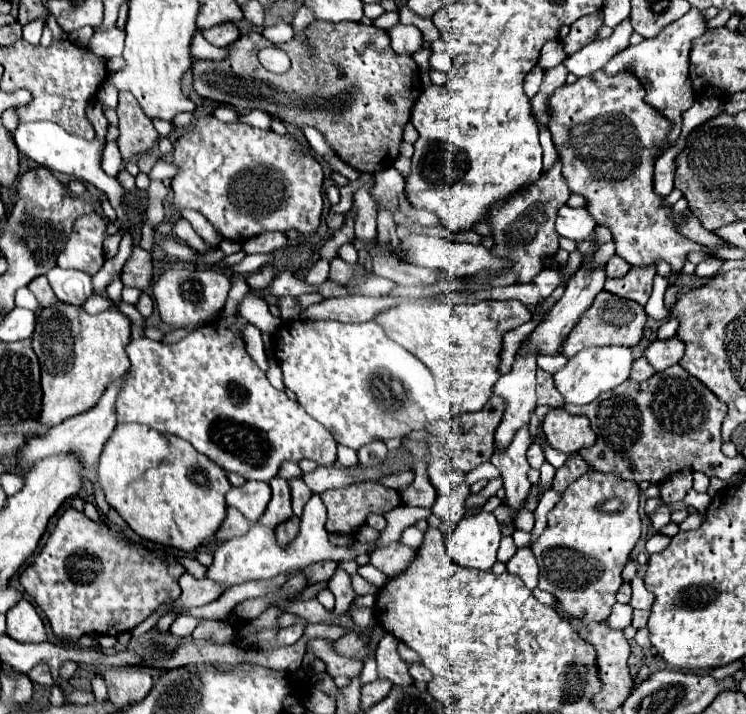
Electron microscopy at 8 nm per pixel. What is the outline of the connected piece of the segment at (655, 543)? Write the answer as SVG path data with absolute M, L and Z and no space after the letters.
M657 533L646 542L646 551L650 554L662 552L671 542L671 537Z

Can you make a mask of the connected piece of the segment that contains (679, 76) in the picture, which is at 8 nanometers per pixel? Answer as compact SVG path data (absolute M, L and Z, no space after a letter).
M692 8L688 14L684 14L678 22L672 22L658 34L656 38L642 40L638 46L628 46L626 50L618 52L602 70L610 76L628 70L632 72L640 84L646 90L646 104L650 104L654 110L658 110L662 116L666 116L672 122L670 128L670 138L666 138L666 148L672 148L680 136L682 128L682 114L694 104L696 94L690 86L688 78L688 64L690 64L690 48L692 48L692 38L698 38L706 32L706 22L700 14L700 10Z

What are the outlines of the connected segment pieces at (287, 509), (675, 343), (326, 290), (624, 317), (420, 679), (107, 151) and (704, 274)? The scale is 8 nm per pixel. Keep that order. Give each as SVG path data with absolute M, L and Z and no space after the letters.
M272 478L270 488L272 488L272 500L268 502L268 508L258 522L274 530L278 524L292 518L292 506L290 506L290 488L286 480Z
M678 336L668 338L668 340L656 340L644 352L648 362L656 370L666 370L666 368L678 364L682 354L684 354L684 342Z
M324 282L318 292L324 296L324 298L332 298L332 296L344 296L346 294L346 288L344 286L336 286L334 282Z
M602 290L594 298L590 310L586 310L582 314L582 318L578 318L578 324L570 332L570 338L566 338L564 356L572 358L574 354L578 354L584 348L590 348L590 346L636 346L642 340L644 324L646 324L646 312L640 304L618 298L618 296Z
M410 664L410 676L418 682L418 684L426 684L430 682L432 674L422 666L422 664Z
M106 142L106 148L104 148L104 160L102 160L102 170L108 174L108 176L116 176L118 170L122 166L122 156L120 156L120 150L116 146L116 142Z
M708 258L708 260L704 260L704 262L700 262L698 266L696 266L696 276L700 276L700 278L710 278L710 276L714 276L718 270L720 270L720 266L724 264L724 260L722 258Z

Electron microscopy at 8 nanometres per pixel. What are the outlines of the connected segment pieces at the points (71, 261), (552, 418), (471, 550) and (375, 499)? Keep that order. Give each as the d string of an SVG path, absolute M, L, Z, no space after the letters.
M84 214L74 222L74 230L66 240L66 248L58 254L56 264L60 268L82 270L94 276L104 264L104 248L102 242L106 238L106 220L98 214Z
M564 408L550 410L544 418L544 432L552 448L574 454L580 448L592 446L596 442L596 434L590 428L590 420L586 416L572 416Z
M478 512L462 518L458 528L444 539L450 560L474 570L490 570L500 544L500 524L494 514Z
M362 482L362 484L354 484L348 486L344 490L328 490L324 494L320 494L324 506L328 508L328 520L326 520L326 530L330 534L348 534L354 536L360 526L366 522L368 514L384 514L390 512L392 508L400 506L400 494L392 488L384 488L378 482Z

